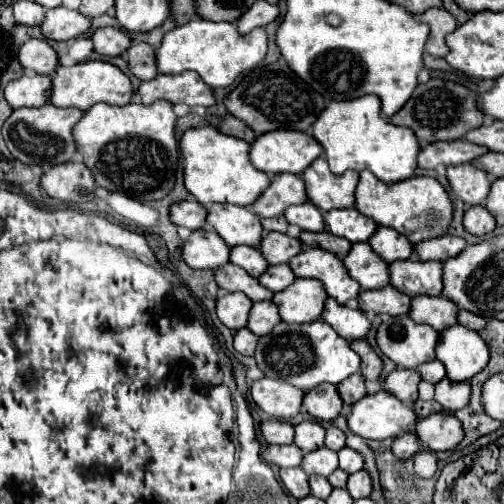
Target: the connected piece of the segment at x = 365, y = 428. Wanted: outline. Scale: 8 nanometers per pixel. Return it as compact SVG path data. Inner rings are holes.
M378 391L376 395L366 395L354 405L346 417L348 429L364 439L394 439L402 433L404 425L416 423L416 413L412 407L400 403L394 395Z

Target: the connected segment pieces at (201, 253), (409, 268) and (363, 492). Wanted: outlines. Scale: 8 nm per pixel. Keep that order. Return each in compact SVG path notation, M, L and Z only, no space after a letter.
M198 229L186 239L182 259L192 269L216 269L230 261L230 247L212 229Z
M404 259L388 265L390 285L408 297L430 295L436 297L442 291L442 265L438 261Z
M358 471L358 473L352 473L348 477L348 483L346 483L346 489L350 493L352 499L362 499L362 497L368 497L370 491L372 491L372 485L370 485L370 475L368 471Z

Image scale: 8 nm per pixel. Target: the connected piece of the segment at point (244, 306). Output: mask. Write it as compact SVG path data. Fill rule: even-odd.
M218 293L216 315L232 331L246 327L252 301L244 293Z

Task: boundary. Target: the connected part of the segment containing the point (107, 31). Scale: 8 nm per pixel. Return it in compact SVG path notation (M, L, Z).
M114 27L96 29L90 39L94 43L94 51L100 55L122 55L126 53L126 47L132 43L124 31Z

